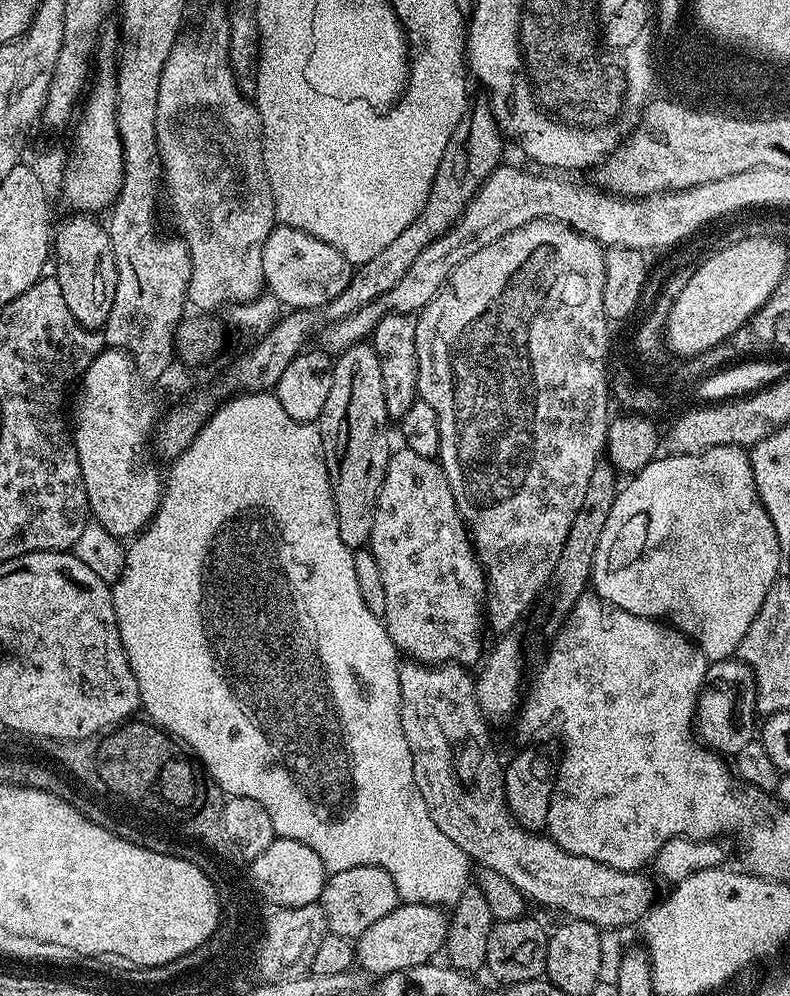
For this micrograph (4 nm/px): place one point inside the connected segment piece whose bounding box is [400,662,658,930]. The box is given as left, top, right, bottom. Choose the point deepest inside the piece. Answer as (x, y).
(456, 768)

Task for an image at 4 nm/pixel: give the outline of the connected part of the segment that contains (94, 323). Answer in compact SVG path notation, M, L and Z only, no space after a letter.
M72 214L72 217L61 228L59 225L54 232L54 278L58 286L62 286L62 295L66 306L70 306L70 314L74 314L76 321L89 330L103 329L106 318L110 318L110 306L114 306L114 290L118 286L118 270L110 234L107 227L96 220L99 219L92 214Z

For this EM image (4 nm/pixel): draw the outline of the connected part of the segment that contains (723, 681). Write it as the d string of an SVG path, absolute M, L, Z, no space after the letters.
M739 658L713 660L709 663L704 676L704 685L696 698L695 727L698 736L707 747L723 754L735 757L758 732L758 713L756 710L756 679L752 667Z

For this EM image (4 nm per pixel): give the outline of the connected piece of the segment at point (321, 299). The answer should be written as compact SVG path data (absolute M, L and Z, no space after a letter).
M285 224L273 228L262 250L262 270L267 291L285 309L317 308L342 294L354 268L334 246Z

